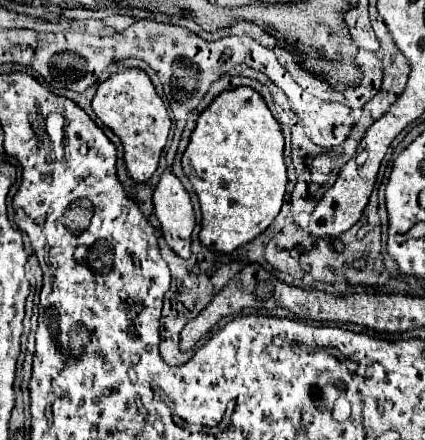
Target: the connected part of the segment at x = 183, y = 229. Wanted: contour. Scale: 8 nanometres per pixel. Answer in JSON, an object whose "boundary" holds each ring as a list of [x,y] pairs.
{"boundary":[[[165,170],[153,192],[155,216],[161,222],[161,232],[171,250],[181,258],[191,256],[191,232],[195,226],[193,204],[189,192],[183,188],[181,180]]]}

